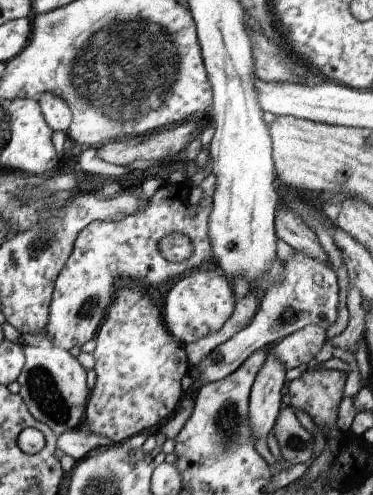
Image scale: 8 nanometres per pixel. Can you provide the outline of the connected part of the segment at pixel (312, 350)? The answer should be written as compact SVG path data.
M310 324L277 342L276 356L284 366L284 370L288 371L314 360L327 340L324 328L320 328L318 324Z

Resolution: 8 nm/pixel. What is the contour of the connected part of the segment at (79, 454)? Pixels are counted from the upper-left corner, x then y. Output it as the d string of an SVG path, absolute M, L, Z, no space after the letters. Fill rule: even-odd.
M68 430L57 437L56 448L72 456L76 461L87 456L93 449L113 444L108 436L96 436L94 432L88 430Z

